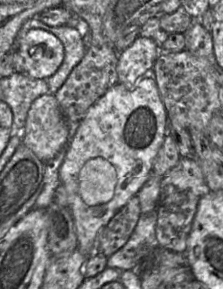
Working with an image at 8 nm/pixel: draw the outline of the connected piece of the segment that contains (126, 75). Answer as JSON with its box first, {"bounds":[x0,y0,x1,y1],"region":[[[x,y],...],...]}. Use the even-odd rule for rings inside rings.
{"bounds":[118,36,159,88],"region":[[[138,36],[129,47],[118,54],[118,83],[132,88],[147,70],[152,69],[159,51],[153,38]]]}

